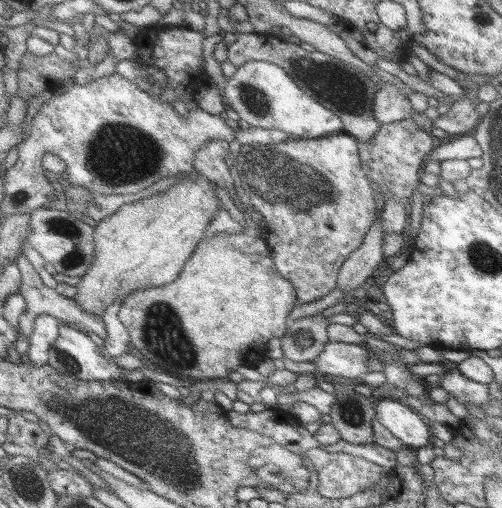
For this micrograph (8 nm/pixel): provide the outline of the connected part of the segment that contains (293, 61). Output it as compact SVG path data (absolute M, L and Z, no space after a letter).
M239 33L238 39L227 46L227 62L238 68L252 60L280 66L304 94L337 114L341 118L343 132L353 136L359 143L371 140L379 131L380 124L373 117L372 110L373 98L378 86L354 66L318 51L306 51L300 45L288 43L274 34Z

